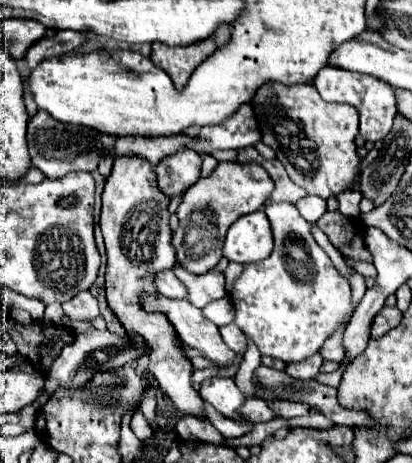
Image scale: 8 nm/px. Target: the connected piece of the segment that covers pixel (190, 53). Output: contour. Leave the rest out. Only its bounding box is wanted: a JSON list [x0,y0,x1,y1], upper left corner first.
[151,26,231,88]

